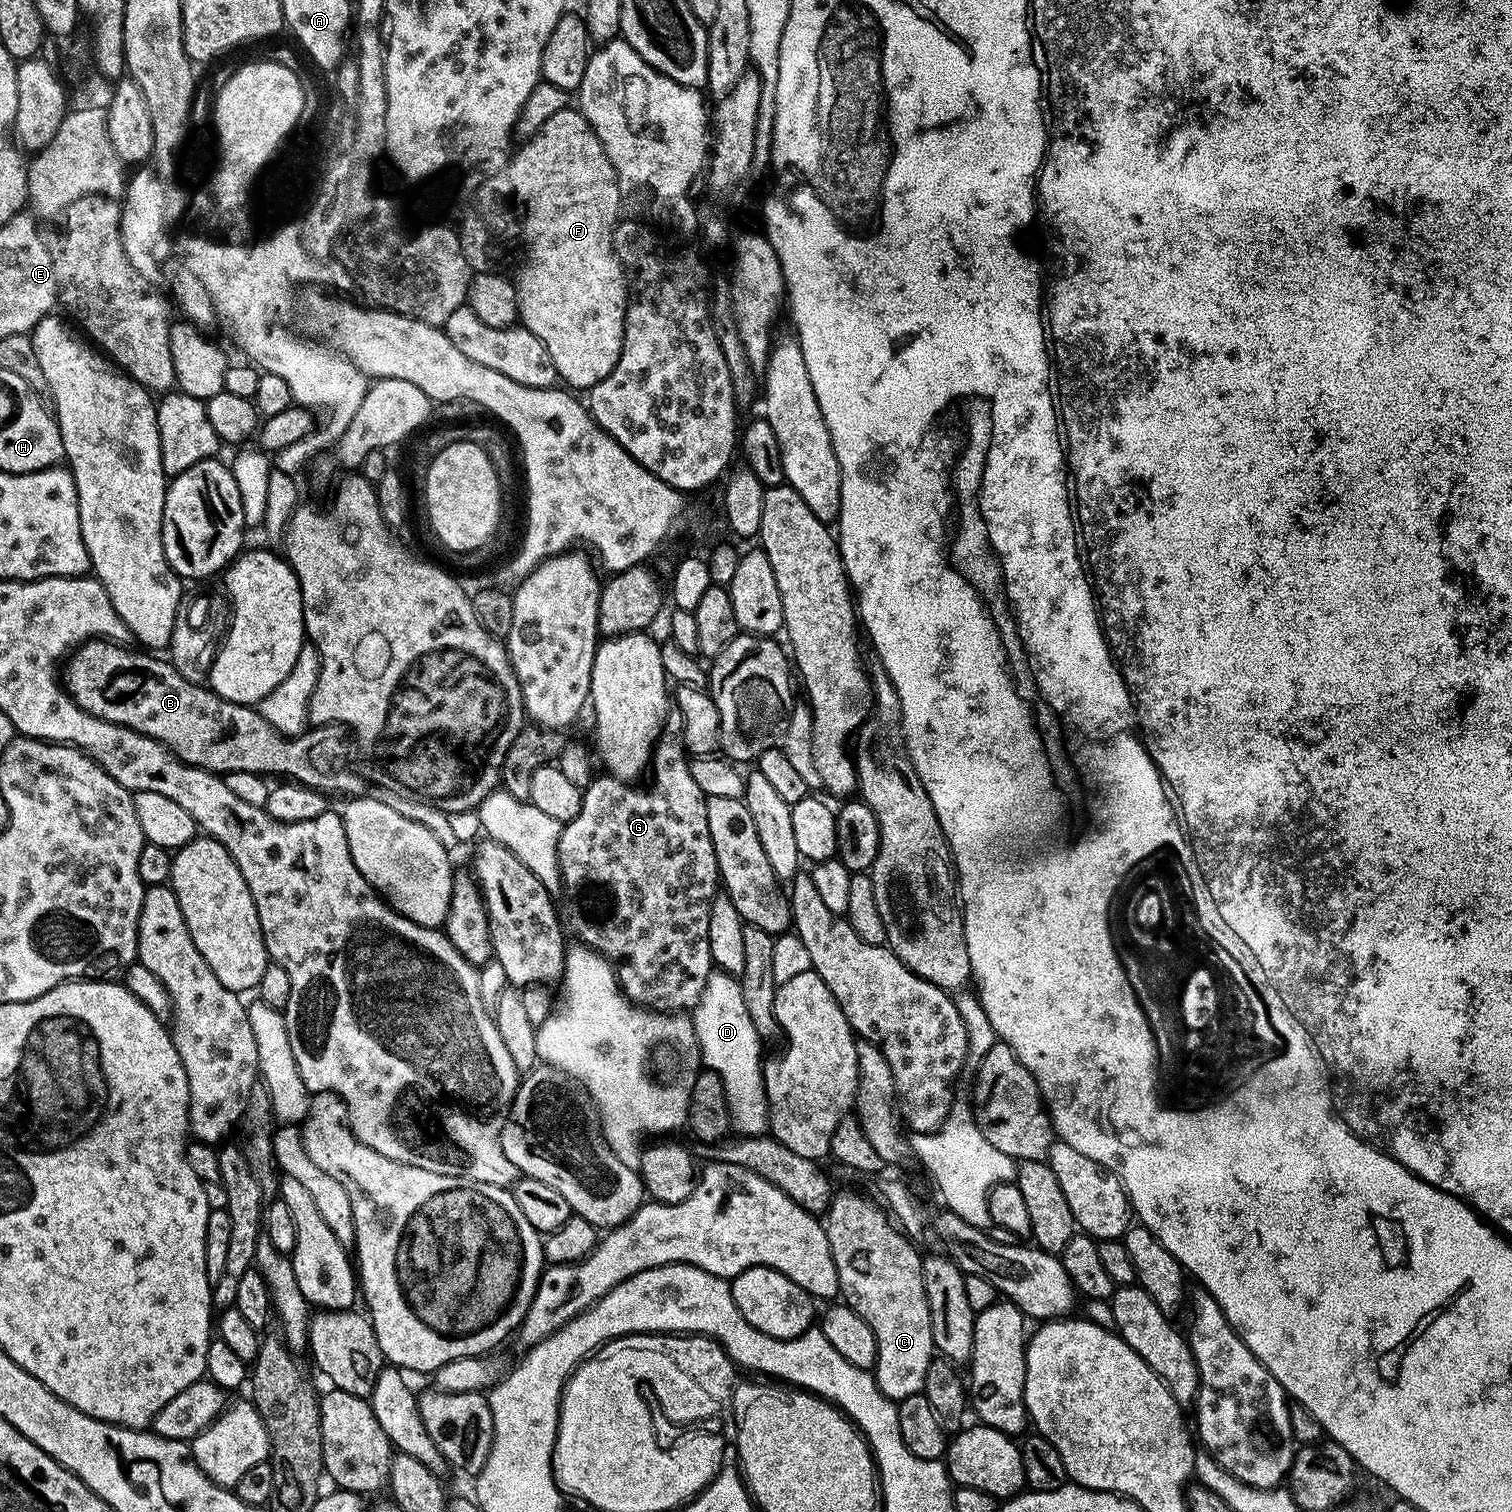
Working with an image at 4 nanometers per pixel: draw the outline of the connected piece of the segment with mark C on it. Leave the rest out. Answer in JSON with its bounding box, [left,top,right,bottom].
[824,1192,934,1402]

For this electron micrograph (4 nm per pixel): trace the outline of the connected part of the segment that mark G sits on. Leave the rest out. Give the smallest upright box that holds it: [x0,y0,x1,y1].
[556,706,718,1014]

